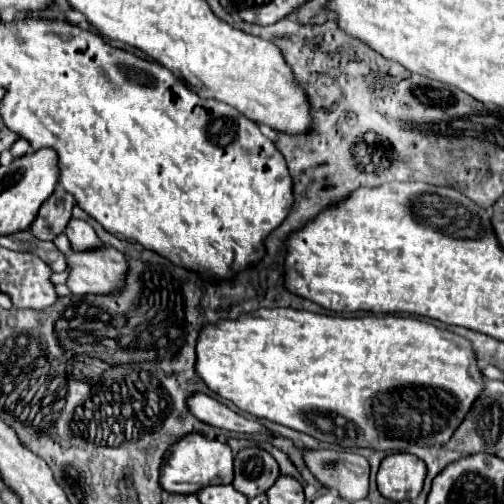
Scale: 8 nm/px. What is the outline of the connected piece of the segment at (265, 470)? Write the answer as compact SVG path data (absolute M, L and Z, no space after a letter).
M246 448L234 458L232 486L248 498L264 494L280 476L276 460L262 448Z

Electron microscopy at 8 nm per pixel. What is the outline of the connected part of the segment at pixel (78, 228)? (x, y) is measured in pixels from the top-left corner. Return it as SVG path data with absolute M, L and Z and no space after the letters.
M72 218L66 226L66 232L64 232L70 240L70 246L74 252L86 252L86 250L96 250L96 248L102 248L104 244L100 242L100 238L96 236L94 228L84 222L84 220L76 220Z

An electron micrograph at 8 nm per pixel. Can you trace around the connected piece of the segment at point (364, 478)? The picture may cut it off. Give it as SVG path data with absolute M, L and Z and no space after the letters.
M304 450L306 468L328 490L336 490L348 502L368 496L368 462L364 456L340 450Z

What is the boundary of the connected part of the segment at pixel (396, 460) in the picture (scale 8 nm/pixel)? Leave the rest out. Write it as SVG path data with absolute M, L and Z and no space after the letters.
M396 452L388 454L378 470L378 490L384 498L402 502L414 500L424 484L426 478L426 464L418 460L414 454Z

